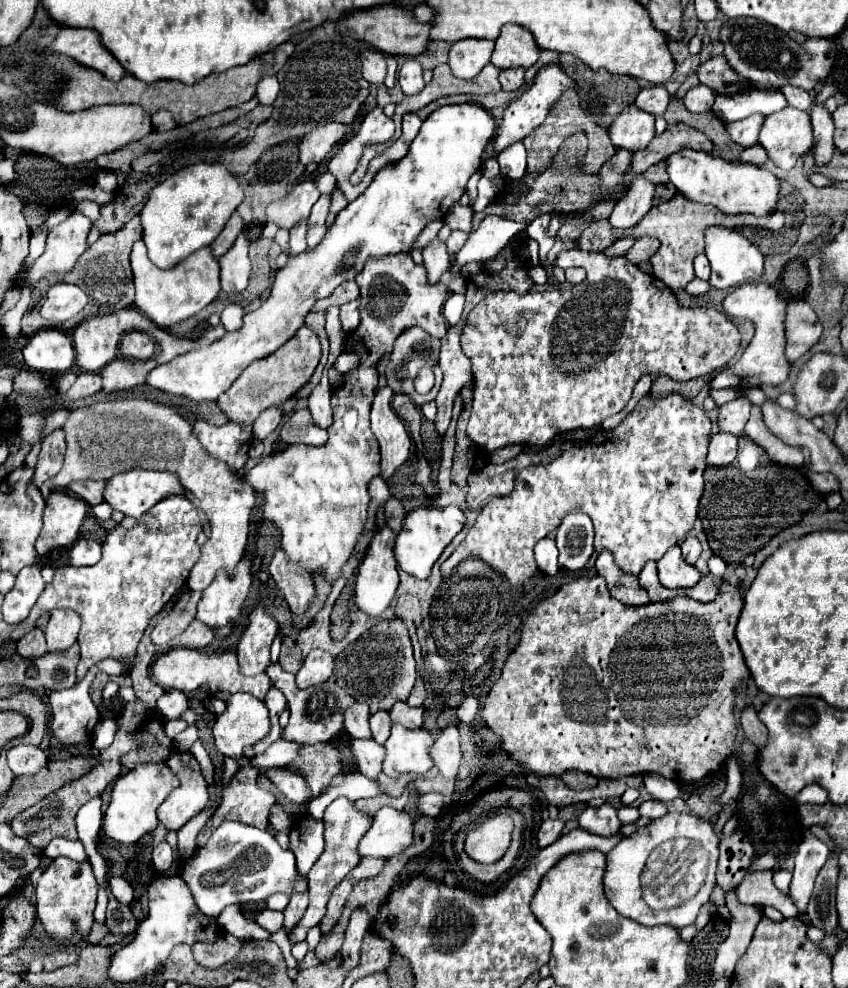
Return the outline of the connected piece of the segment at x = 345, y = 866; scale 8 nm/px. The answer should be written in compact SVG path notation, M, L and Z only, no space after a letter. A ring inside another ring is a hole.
M337 798L335 802L331 802L327 806L325 816L323 816L323 824L325 824L325 850L307 874L311 902L309 902L309 908L307 908L305 916L299 920L299 924L287 936L287 940L291 944L303 942L307 938L309 928L313 928L321 922L321 918L325 914L327 900L331 896L331 890L335 888L335 884L339 884L339 880L343 880L347 876L347 872L351 872L351 868L355 868L355 862L359 862L359 854L355 852L355 848L357 848L361 836L367 832L367 826L371 826L371 816L355 810L353 802L349 802L347 798Z

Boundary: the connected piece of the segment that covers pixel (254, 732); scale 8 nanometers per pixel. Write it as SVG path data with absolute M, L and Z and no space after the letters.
M233 694L227 710L213 724L215 746L221 754L239 758L243 750L269 732L269 712L251 694Z

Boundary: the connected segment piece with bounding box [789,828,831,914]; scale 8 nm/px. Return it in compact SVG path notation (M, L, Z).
M809 828L803 830L803 840L799 842L799 850L795 856L795 868L793 868L793 880L789 888L789 896L793 904L797 906L799 912L805 914L811 892L813 892L813 882L819 872L819 868L827 862L831 850L813 836Z

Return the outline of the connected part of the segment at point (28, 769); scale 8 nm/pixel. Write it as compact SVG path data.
M13 746L7 752L7 762L15 776L39 772L47 764L47 754L39 746Z

